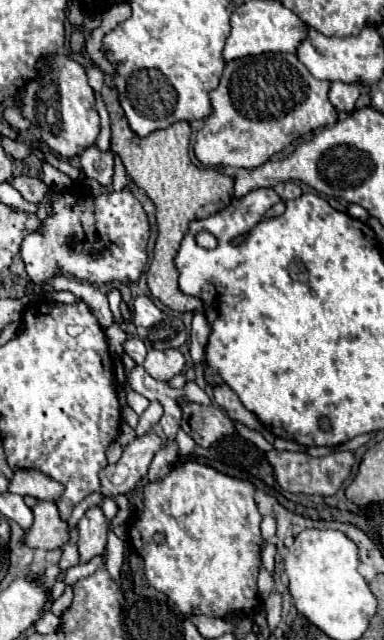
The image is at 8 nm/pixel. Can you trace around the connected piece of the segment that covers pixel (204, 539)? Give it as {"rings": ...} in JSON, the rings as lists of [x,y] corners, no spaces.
{"rings":[[[185,462],[181,466],[175,466],[165,478],[149,484],[145,508],[131,524],[129,540],[145,562],[147,582],[177,604],[180,613],[185,617],[184,622],[194,615],[225,618],[227,614],[233,614],[237,610],[249,614],[259,604],[257,570],[261,544],[261,514],[255,506],[253,494],[255,488],[251,482],[219,474],[217,470],[197,462]]]}

